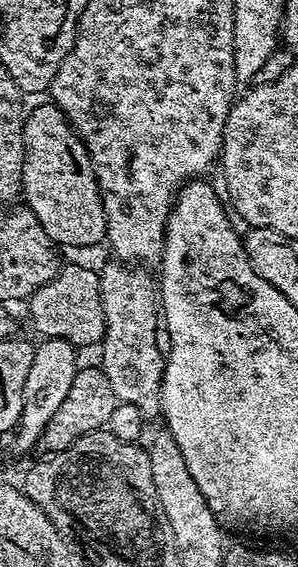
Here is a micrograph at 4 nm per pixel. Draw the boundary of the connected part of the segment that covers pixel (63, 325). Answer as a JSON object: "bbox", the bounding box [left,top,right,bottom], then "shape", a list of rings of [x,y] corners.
{"bbox":[27,263,107,346],"shape":[[[65,263],[60,272],[50,282],[46,282],[37,290],[33,296],[27,297],[28,312],[32,315],[32,324],[41,333],[41,337],[47,338],[54,336],[69,340],[70,343],[77,346],[83,344],[99,345],[104,339],[104,332],[107,329],[106,314],[103,312],[103,294],[100,289],[101,273],[95,268],[83,268],[80,264]]]}

